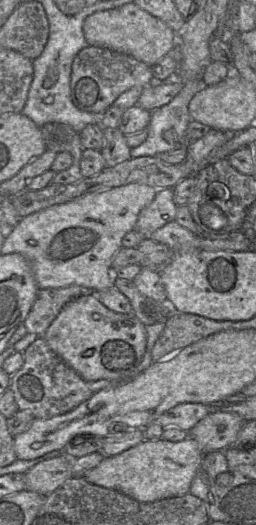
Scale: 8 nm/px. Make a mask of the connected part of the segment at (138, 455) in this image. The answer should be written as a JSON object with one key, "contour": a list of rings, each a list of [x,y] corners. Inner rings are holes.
{"contour":[[[190,437],[178,442],[145,439],[118,455],[104,458],[85,474],[84,479],[91,484],[119,491],[139,502],[155,502],[188,494],[203,456],[198,443]]]}

